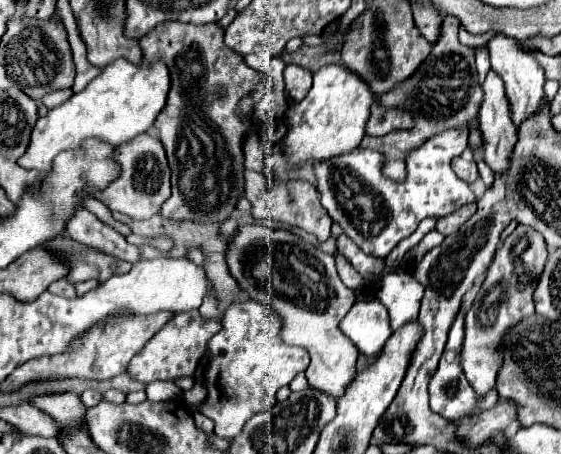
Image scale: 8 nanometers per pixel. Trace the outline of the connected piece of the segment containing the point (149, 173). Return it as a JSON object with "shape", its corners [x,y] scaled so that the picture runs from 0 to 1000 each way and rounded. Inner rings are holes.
{"shape":[[[251,295],[241,308],[216,317],[205,330],[205,352],[216,361],[216,388],[191,410],[191,423],[176,423],[173,441],[180,441],[201,467],[226,471],[237,485],[262,485],[280,471],[287,449],[305,432],[305,374],[298,366],[291,317],[269,295]]]}

